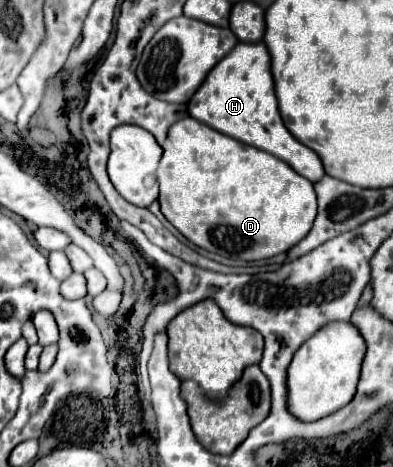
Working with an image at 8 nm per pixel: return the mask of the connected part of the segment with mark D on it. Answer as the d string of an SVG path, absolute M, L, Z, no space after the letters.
M183 117L169 129L157 181L161 189L158 202L167 221L197 247L219 255L229 253L229 259L257 261L289 251L309 233L317 215L317 197L311 181L271 153L223 135L193 117Z

